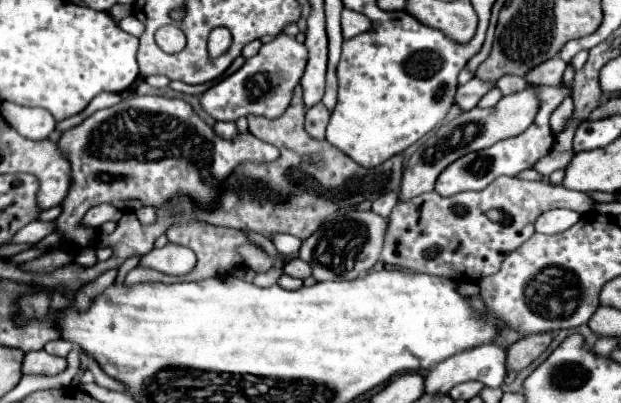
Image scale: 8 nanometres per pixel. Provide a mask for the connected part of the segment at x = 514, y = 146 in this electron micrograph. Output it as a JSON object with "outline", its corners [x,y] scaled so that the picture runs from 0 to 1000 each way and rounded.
{"outline":[[[862,213],[862,223],[868,223],[868,273],[865,273],[858,308],[845,328],[839,328],[836,337],[807,347],[807,352],[794,357],[791,367],[781,367],[775,377],[758,377],[746,392],[733,397],[704,442],[704,462],[700,462],[704,481],[729,486],[729,481],[749,476],[749,471],[778,471],[800,437],[833,437],[836,427],[858,417],[868,392],[874,392],[878,382],[887,377],[894,337],[884,318],[884,288],[913,238],[919,238],[919,218],[913,218],[913,213]]]}

